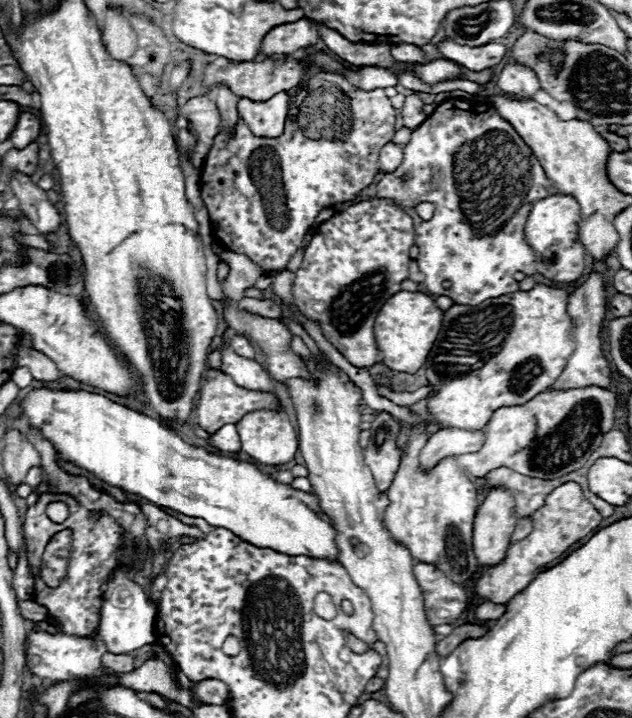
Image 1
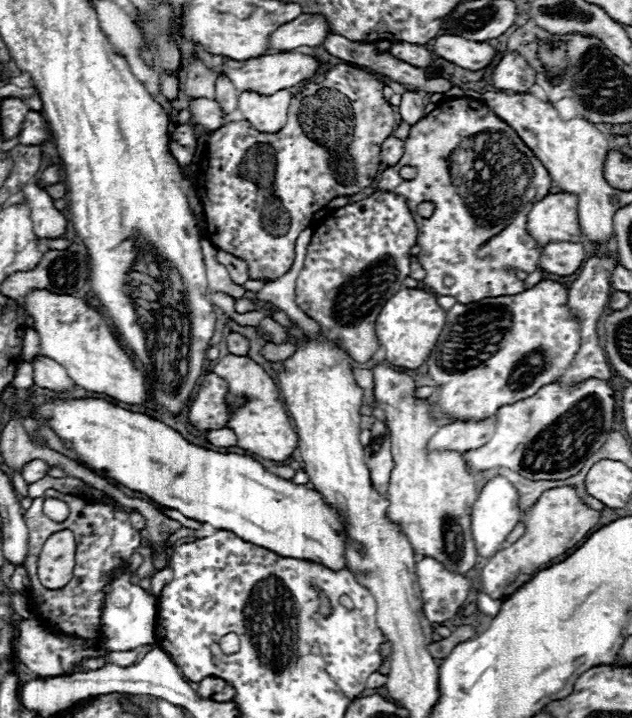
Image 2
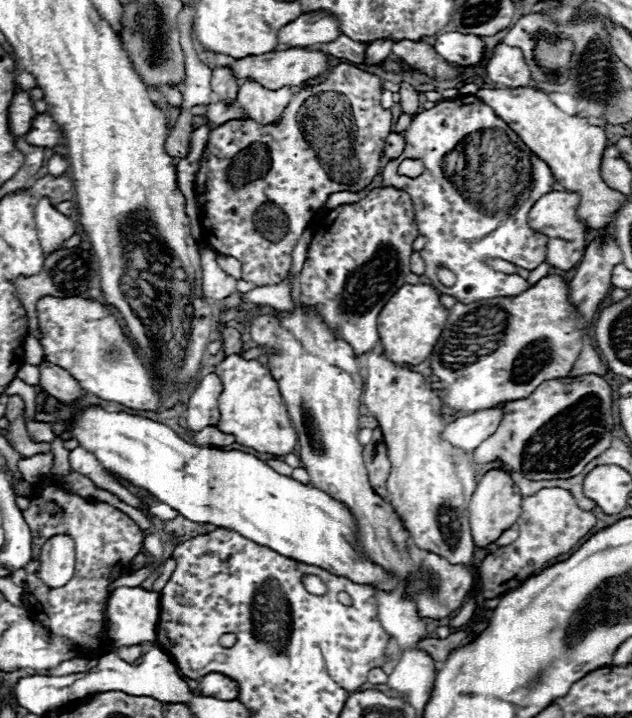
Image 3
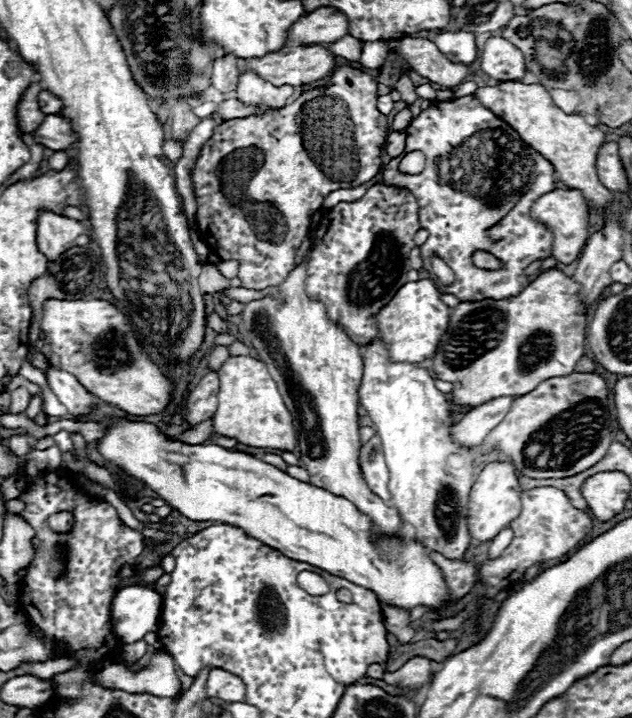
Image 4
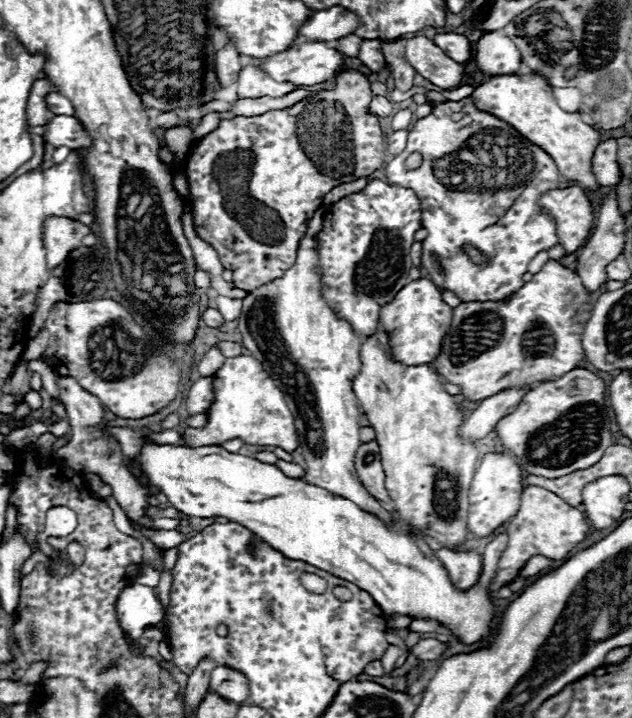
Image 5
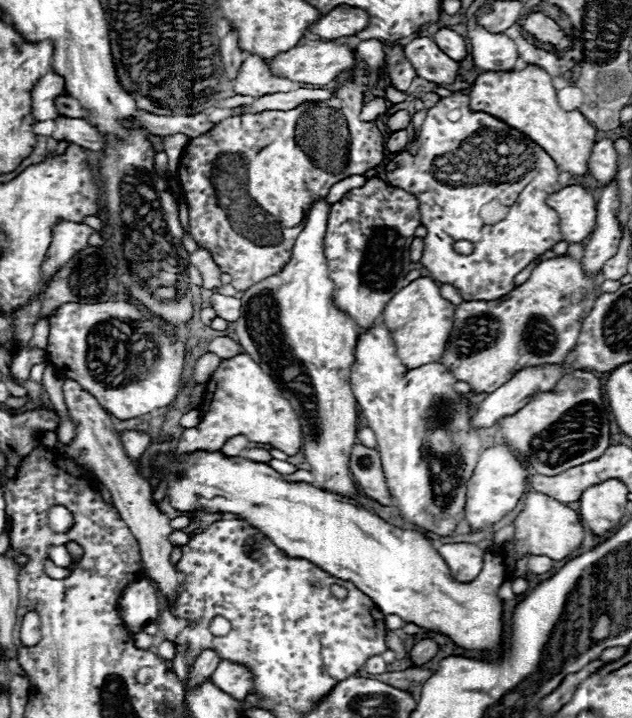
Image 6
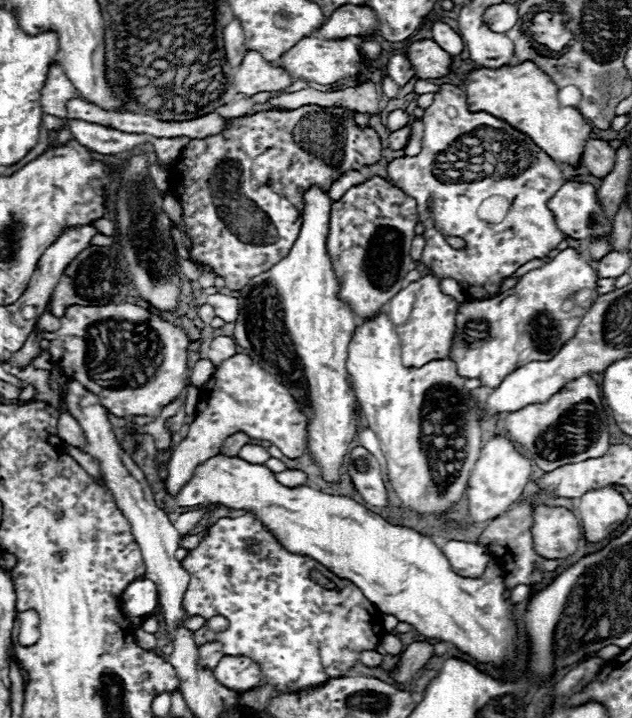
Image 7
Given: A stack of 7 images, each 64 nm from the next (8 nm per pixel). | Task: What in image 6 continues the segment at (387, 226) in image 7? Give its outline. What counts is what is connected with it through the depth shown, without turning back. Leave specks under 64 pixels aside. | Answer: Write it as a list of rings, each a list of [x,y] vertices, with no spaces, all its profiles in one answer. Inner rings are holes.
[[[370,178],[362,188],[350,190],[340,202],[332,204],[324,236],[324,254],[330,278],[336,284],[332,300],[340,310],[348,312],[360,328],[372,326],[382,316],[386,302],[402,290],[402,280],[414,270],[410,244],[418,226],[418,200],[380,178]]]

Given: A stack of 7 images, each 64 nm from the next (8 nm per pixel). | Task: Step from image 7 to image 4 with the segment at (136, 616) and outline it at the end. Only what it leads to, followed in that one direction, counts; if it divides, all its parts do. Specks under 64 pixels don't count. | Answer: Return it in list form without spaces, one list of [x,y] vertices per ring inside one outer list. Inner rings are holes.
[[[128,586],[118,590],[112,602],[114,630],[122,642],[132,644],[144,638],[146,632],[158,628],[162,612],[162,596],[146,586]]]

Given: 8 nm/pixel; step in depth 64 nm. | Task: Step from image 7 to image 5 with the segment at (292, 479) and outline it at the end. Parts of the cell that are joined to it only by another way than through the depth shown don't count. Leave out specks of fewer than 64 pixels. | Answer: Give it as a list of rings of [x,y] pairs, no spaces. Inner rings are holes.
[[[320,206],[308,220],[292,268],[288,268],[282,278],[274,278],[242,298],[238,330],[242,346],[250,350],[270,378],[274,378],[290,412],[296,416],[300,452],[306,460],[304,480],[356,502],[362,510],[378,516],[390,526],[390,514],[366,492],[354,470],[354,454],[362,442],[358,436],[360,410],[352,392],[352,378],[358,374],[358,350],[364,338],[354,332],[346,320],[338,318],[324,300],[326,286],[316,274],[318,234],[324,226],[324,214],[326,206]]]

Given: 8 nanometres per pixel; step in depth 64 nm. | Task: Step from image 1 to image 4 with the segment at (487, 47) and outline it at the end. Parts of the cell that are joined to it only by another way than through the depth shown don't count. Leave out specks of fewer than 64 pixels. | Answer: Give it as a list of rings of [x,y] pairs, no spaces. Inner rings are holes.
[[[444,32],[444,34],[438,34],[434,38],[434,44],[452,62],[470,64],[478,56],[474,34],[470,34],[470,32]]]

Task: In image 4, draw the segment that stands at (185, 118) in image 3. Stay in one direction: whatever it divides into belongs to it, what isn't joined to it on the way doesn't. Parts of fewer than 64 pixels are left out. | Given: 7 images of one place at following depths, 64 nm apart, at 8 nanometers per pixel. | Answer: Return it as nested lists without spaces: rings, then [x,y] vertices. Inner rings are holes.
[[[166,140],[164,146],[162,146],[162,154],[164,154],[168,160],[176,162],[176,160],[182,156],[182,144],[176,142],[176,140]]]

